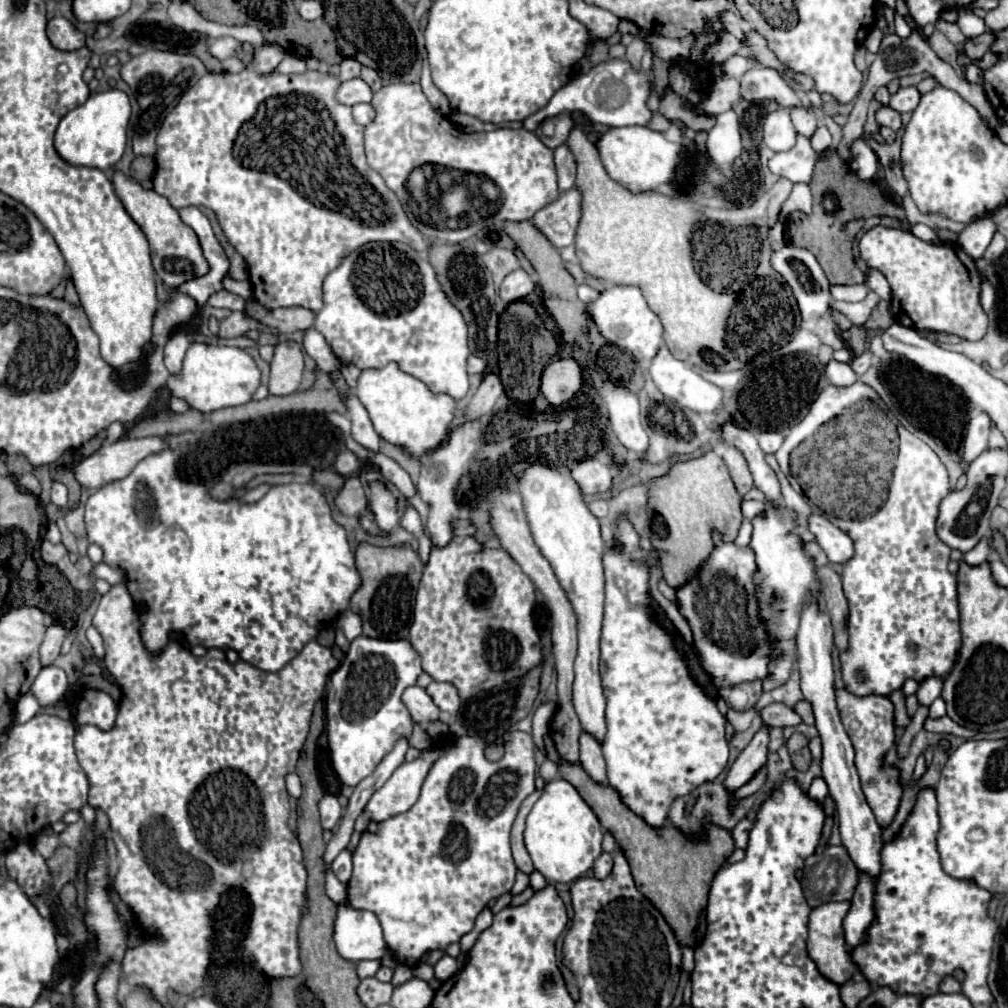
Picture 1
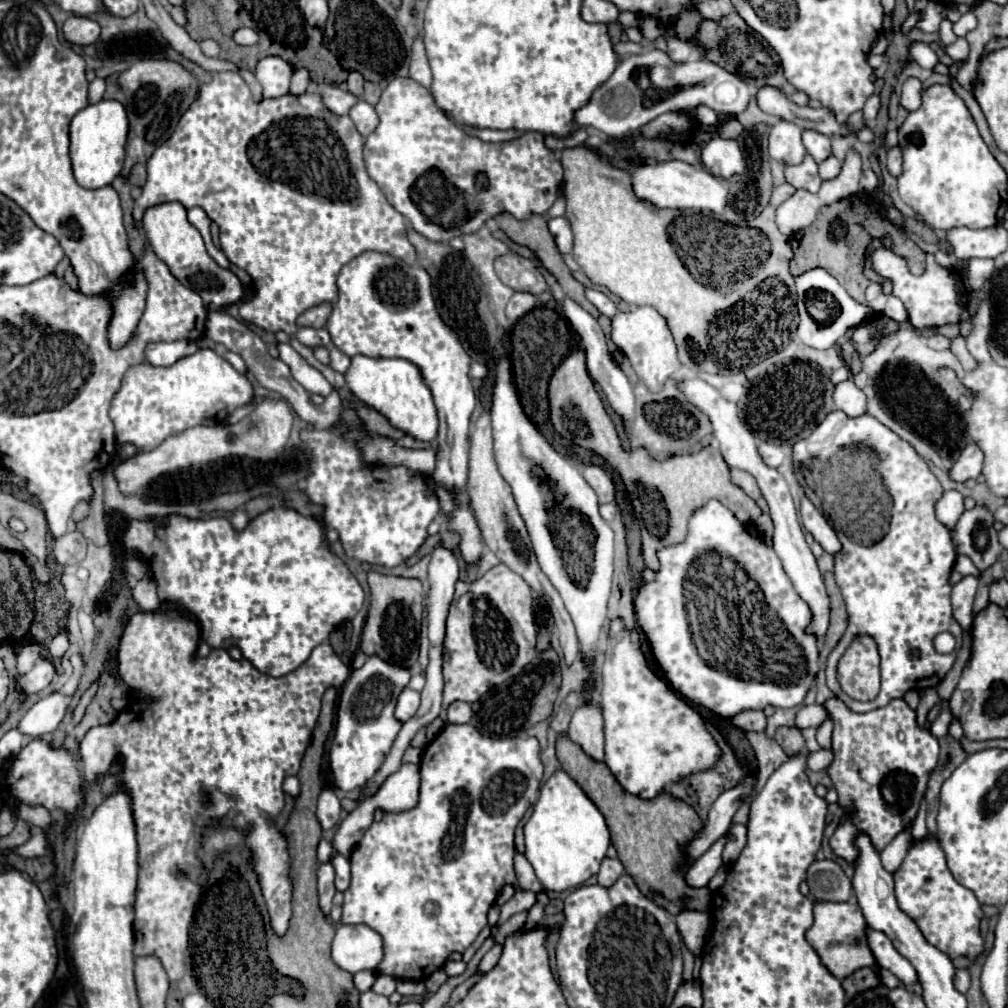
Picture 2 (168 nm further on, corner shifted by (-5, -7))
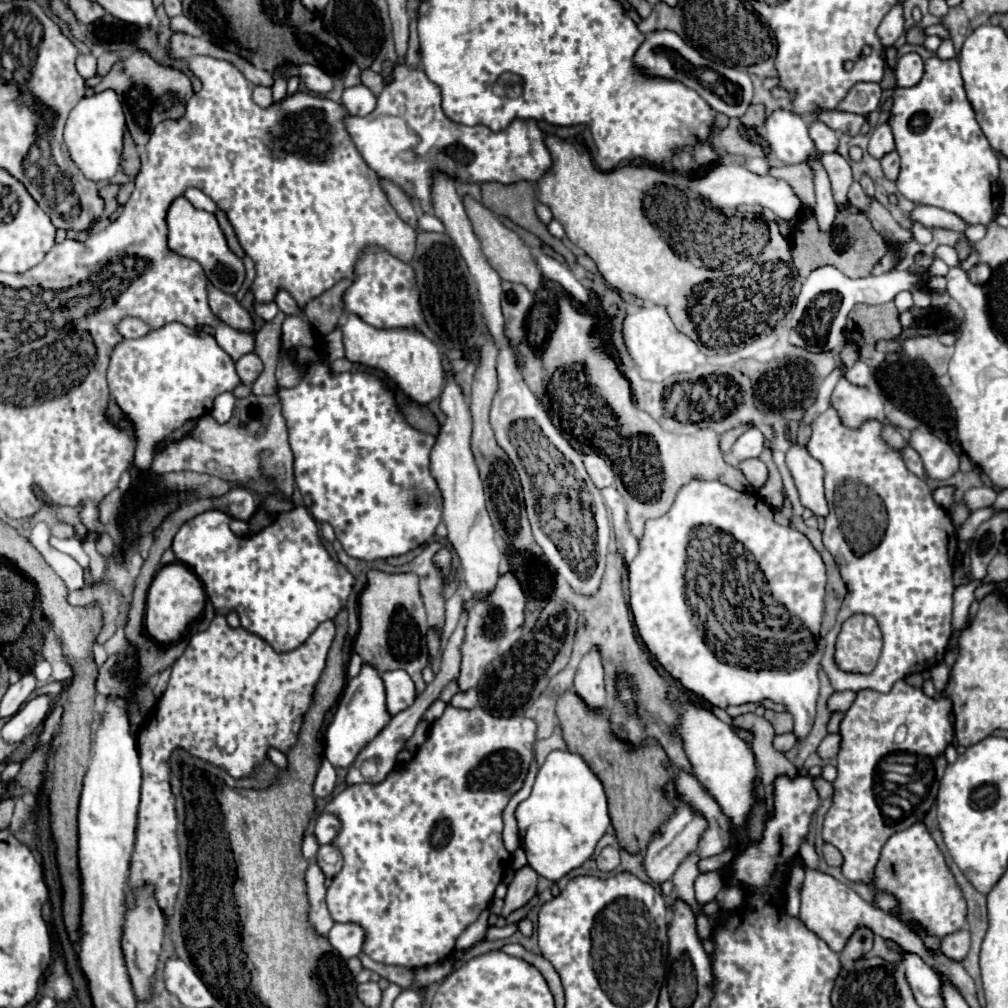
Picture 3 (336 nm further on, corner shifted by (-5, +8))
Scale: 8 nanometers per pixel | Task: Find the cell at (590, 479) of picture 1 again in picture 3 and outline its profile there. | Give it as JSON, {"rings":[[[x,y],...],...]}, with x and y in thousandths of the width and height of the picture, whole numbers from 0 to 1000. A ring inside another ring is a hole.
{"rings":[[[585,448],[579,452],[579,462],[581,462],[591,484],[601,484],[601,482],[609,480],[607,462],[597,452],[593,452],[591,448]]]}

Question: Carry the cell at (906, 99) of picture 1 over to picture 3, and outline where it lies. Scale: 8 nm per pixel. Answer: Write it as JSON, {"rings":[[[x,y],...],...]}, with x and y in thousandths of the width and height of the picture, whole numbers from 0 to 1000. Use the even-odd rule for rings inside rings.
{"rings":[[[907,52],[897,54],[897,56],[893,56],[887,73],[889,73],[891,85],[897,85],[897,87],[909,85],[915,79],[915,73],[917,73],[917,60]]]}

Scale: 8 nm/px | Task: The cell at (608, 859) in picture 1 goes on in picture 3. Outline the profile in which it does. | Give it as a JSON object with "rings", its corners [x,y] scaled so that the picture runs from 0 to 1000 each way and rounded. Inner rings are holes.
{"rings":[[[601,839],[595,845],[595,849],[591,851],[591,859],[597,865],[607,865],[613,857],[615,857],[615,847],[613,847],[613,841],[611,839]]]}

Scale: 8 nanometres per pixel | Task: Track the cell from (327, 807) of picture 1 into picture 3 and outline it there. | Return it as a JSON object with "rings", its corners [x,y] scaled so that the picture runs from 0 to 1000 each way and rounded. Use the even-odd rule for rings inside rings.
{"rings":[[[321,752],[319,758],[317,758],[313,776],[312,776],[312,790],[315,790],[315,792],[325,792],[325,790],[329,788],[329,784],[331,784],[331,778],[333,778],[333,764],[331,764],[331,760]]]}

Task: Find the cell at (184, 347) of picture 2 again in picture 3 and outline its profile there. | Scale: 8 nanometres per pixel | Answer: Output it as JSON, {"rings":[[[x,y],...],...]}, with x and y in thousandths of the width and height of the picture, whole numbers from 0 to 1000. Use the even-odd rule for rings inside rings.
{"rings":[[[121,315],[115,323],[115,327],[123,333],[123,335],[139,335],[143,333],[143,329],[147,329],[147,321],[143,321],[139,315]]]}

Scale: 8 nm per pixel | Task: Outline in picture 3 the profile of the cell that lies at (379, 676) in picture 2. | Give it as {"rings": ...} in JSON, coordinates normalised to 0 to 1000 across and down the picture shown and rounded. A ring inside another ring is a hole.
{"rings":[[[361,659],[359,667],[353,673],[347,673],[341,683],[341,688],[335,696],[331,714],[327,716],[327,720],[323,724],[321,750],[333,762],[347,762],[349,756],[353,754],[357,742],[361,742],[361,738],[369,736],[373,732],[373,728],[385,718],[385,714],[387,714],[387,710],[385,710],[385,704],[381,698],[381,677],[377,675],[377,667],[373,667],[371,663],[365,663],[365,659]]]}

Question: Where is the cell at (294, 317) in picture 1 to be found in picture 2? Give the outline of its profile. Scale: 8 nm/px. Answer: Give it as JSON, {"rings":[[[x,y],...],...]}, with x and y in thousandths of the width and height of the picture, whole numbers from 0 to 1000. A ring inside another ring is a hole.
{"rings":[[[321,301],[321,303],[315,303],[315,305],[310,305],[306,309],[302,309],[298,314],[296,314],[296,324],[312,324],[312,326],[317,326],[323,322],[323,316],[329,309],[329,303]]]}

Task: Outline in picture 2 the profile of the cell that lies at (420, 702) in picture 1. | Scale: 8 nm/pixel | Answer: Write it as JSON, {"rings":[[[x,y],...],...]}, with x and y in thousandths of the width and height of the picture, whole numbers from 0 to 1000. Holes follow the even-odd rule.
{"rings":[[[403,682],[397,691],[395,691],[395,699],[393,699],[393,711],[397,715],[405,715],[413,705],[415,705],[415,695],[417,695],[417,689],[415,686]]]}

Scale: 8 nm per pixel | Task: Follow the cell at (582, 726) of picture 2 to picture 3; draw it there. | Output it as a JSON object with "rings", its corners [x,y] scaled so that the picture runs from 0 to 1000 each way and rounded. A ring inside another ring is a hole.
{"rings":[[[587,641],[585,647],[575,655],[569,673],[569,687],[573,690],[579,690],[587,702],[601,702],[603,699],[599,663],[593,641]]]}

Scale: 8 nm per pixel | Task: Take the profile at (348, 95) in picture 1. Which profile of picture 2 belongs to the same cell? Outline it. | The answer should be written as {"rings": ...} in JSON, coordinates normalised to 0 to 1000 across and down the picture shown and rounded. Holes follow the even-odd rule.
{"rings":[[[323,86],[319,90],[319,98],[331,114],[343,114],[355,100],[353,94],[349,94],[347,90],[339,90],[337,86]]]}

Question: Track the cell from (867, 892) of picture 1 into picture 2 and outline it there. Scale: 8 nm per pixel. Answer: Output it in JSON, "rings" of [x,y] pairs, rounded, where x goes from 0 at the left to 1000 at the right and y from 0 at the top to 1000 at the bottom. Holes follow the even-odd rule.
{"rings":[[[859,920],[857,926],[859,926],[859,936],[861,936],[867,951],[871,953],[871,957],[883,961],[897,975],[899,981],[907,983],[909,987],[915,987],[915,979],[911,977],[913,973],[911,973],[907,959],[887,941],[885,934],[875,924],[869,924],[865,920]]]}

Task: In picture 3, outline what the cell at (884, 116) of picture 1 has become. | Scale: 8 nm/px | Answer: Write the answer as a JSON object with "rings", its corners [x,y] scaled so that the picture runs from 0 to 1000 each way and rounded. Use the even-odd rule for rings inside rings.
{"rings":[[[873,123],[867,127],[865,135],[863,135],[863,143],[861,143],[861,153],[867,157],[875,157],[879,153],[883,153],[887,149],[887,137],[885,137],[885,129],[881,123]]]}

